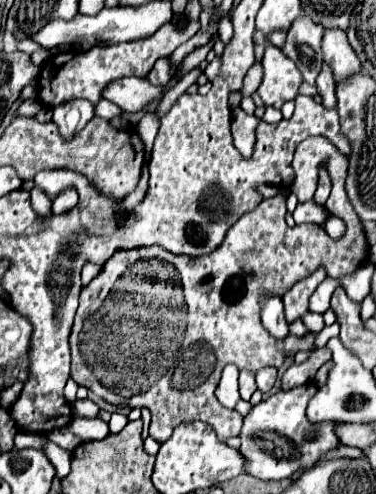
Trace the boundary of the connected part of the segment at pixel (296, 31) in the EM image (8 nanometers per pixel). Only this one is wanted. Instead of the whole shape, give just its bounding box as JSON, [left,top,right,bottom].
[282,17,324,85]

